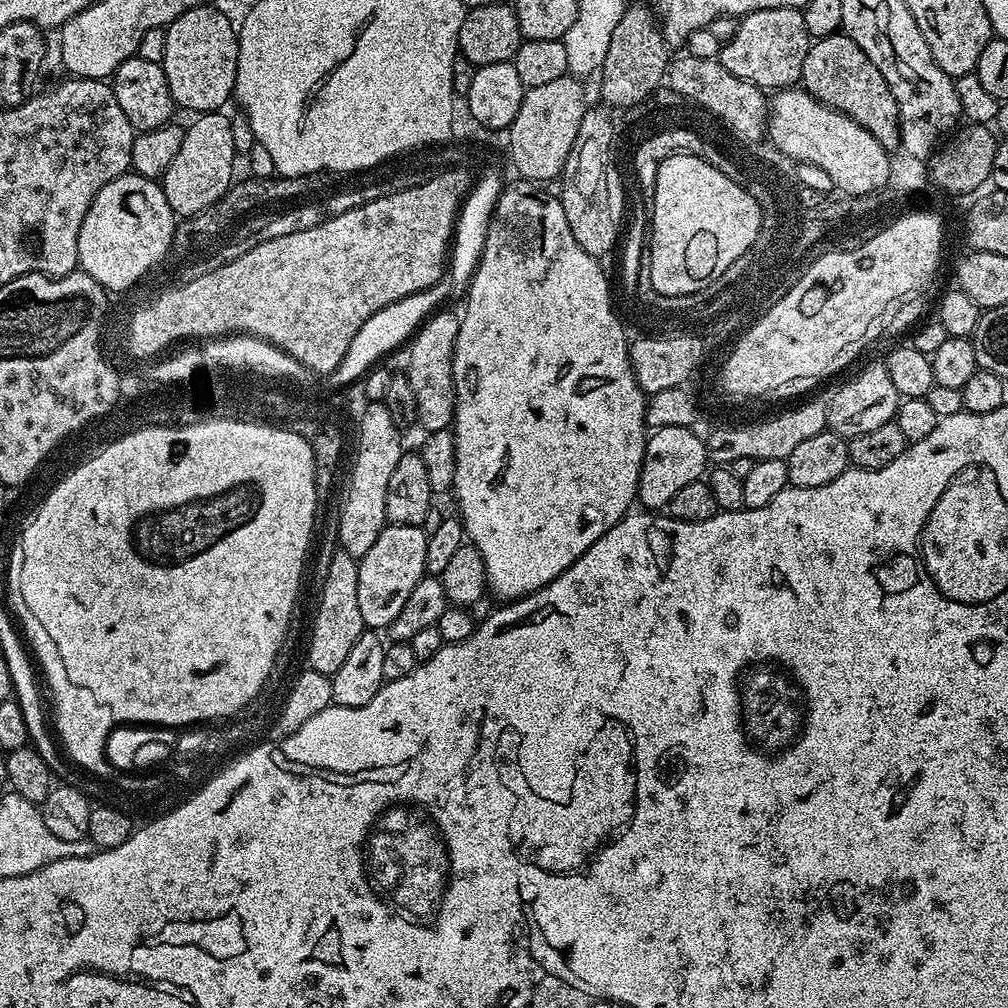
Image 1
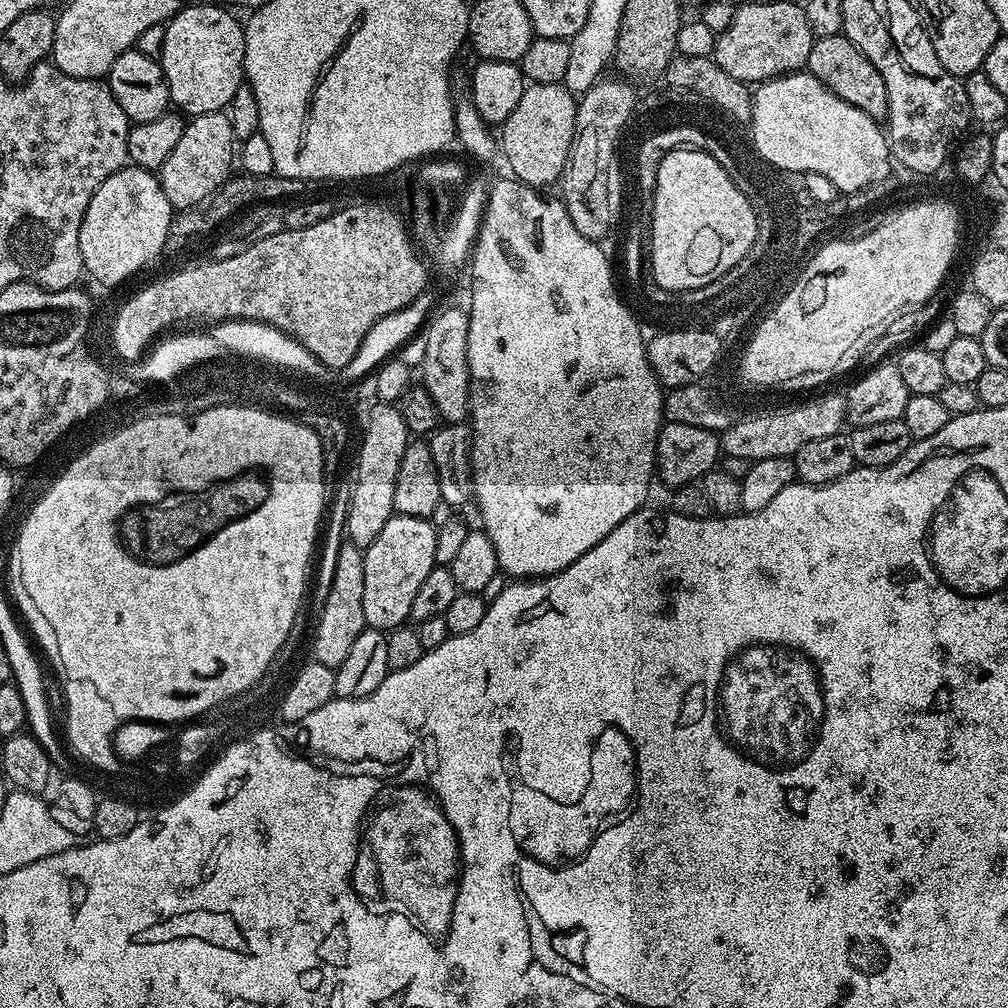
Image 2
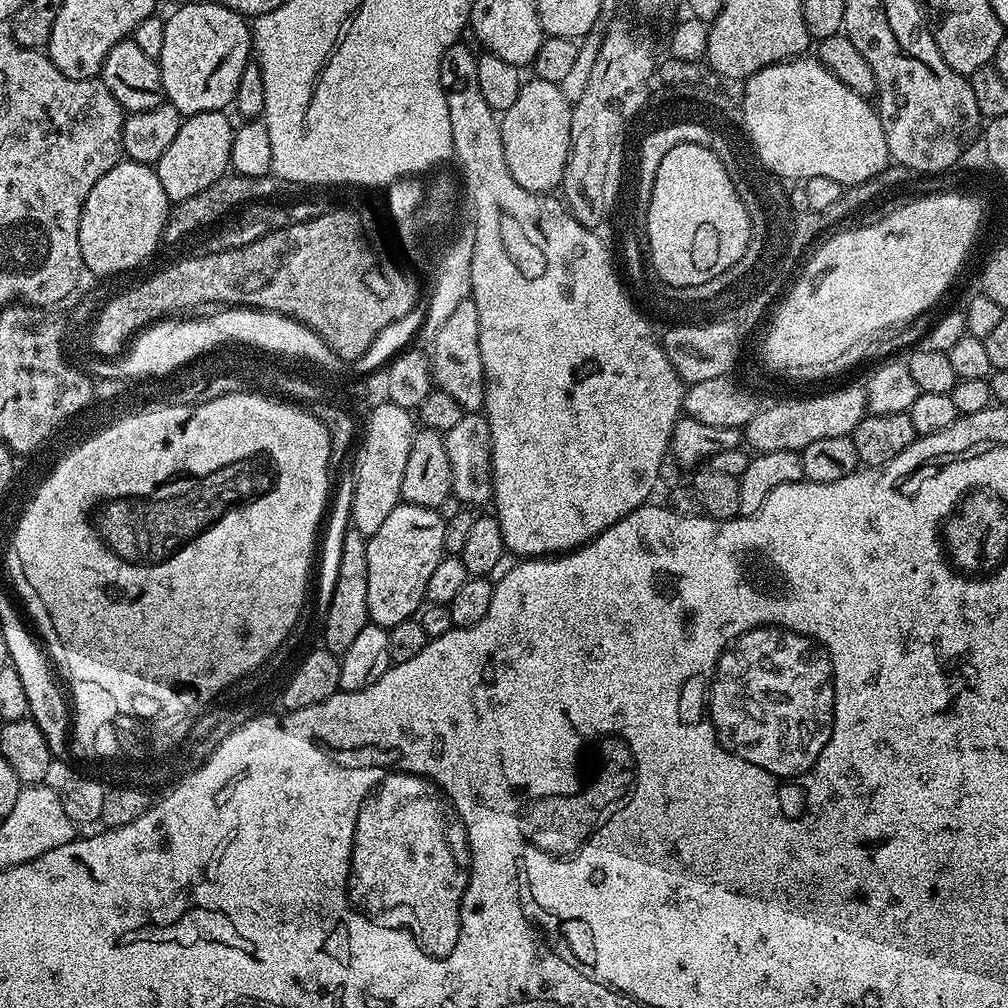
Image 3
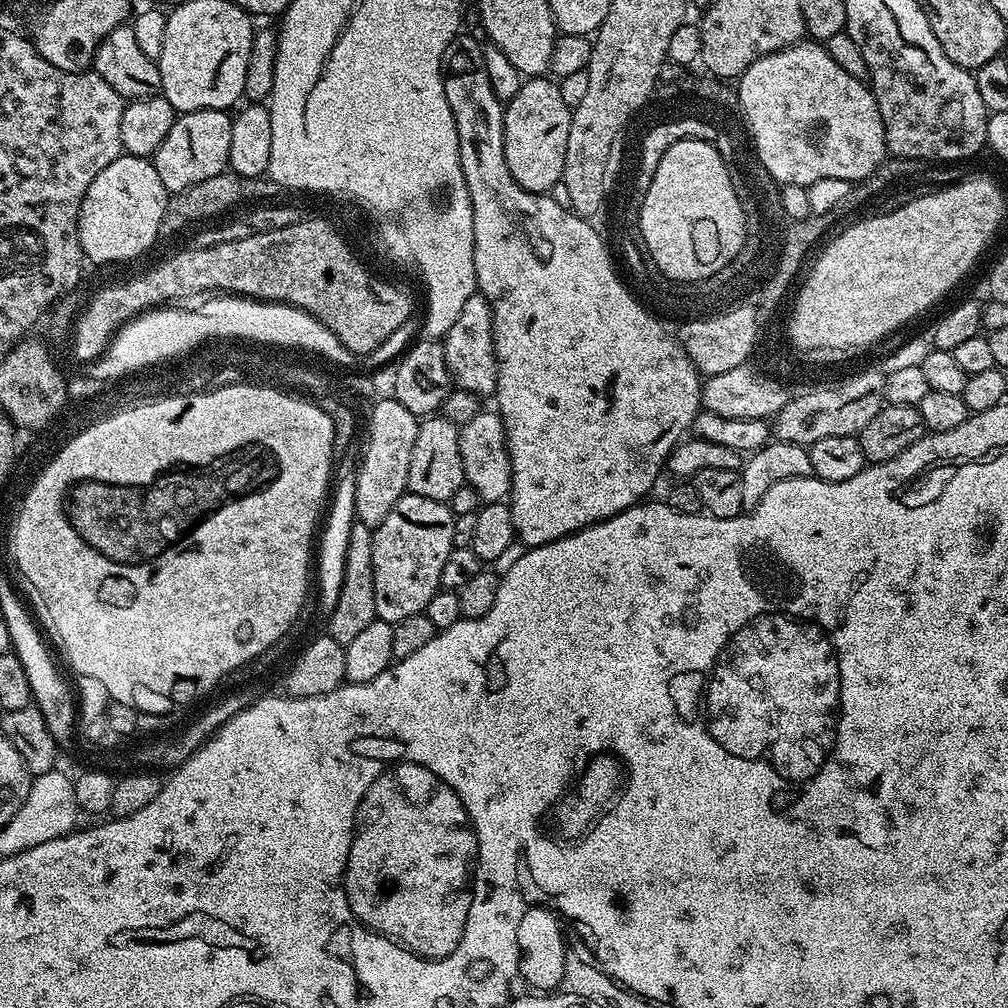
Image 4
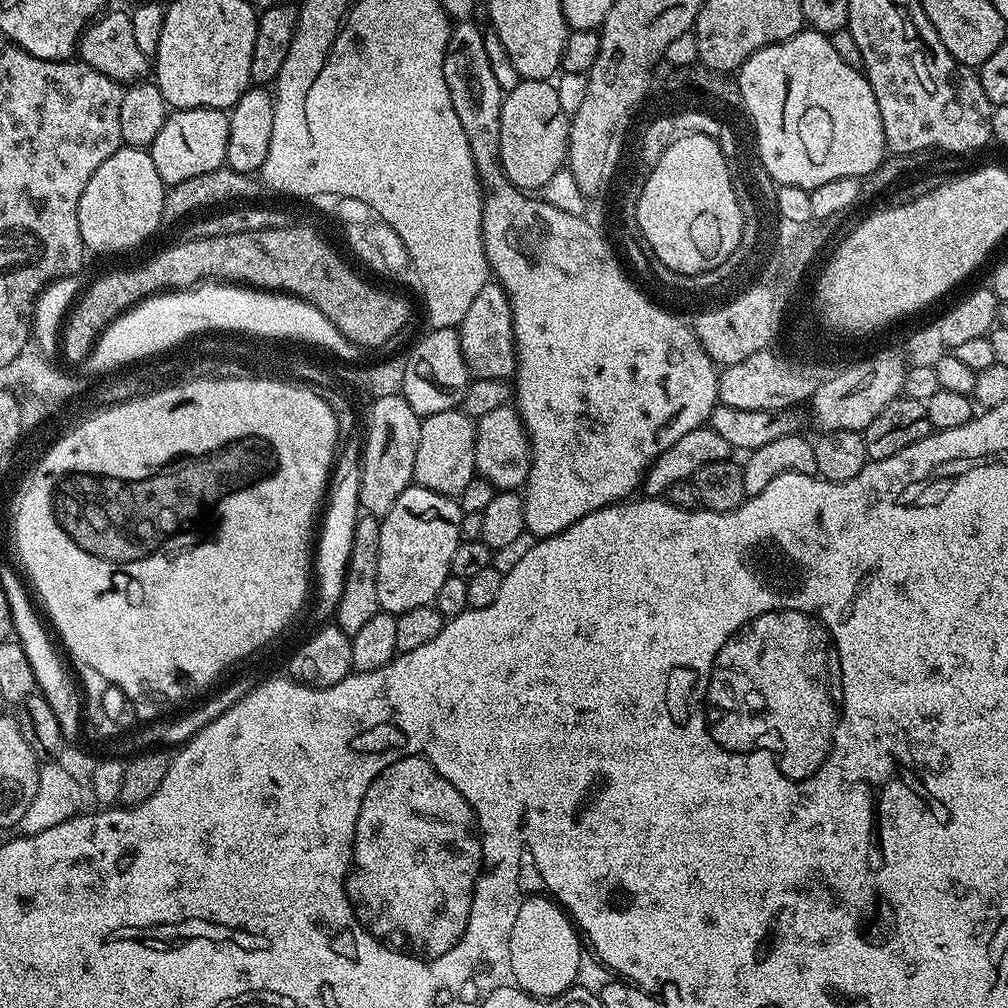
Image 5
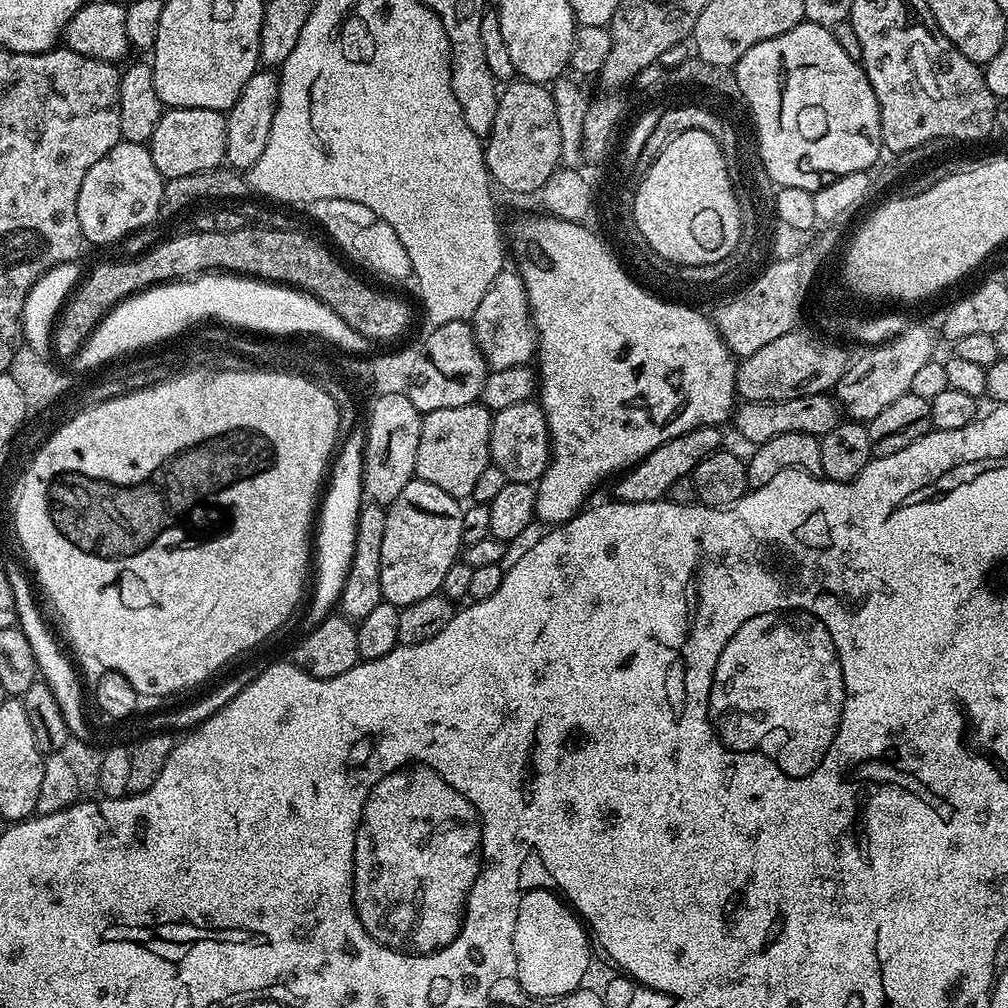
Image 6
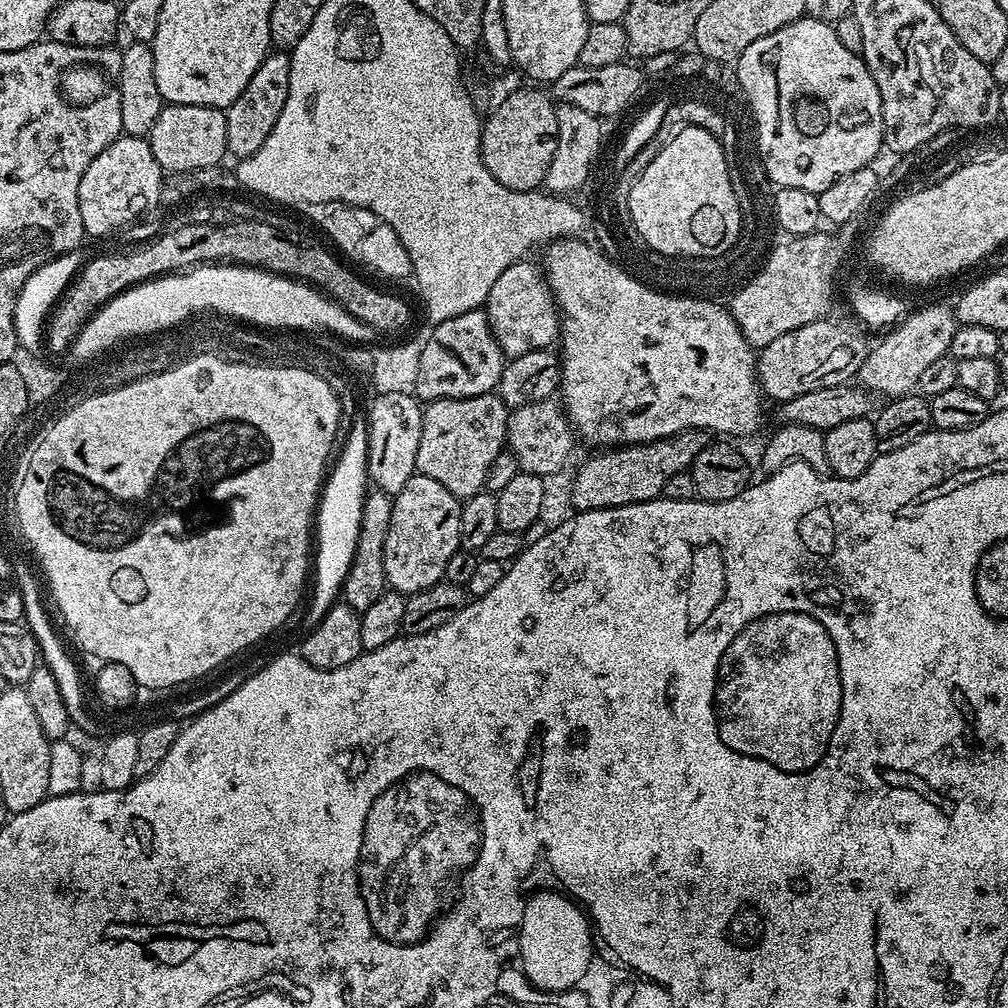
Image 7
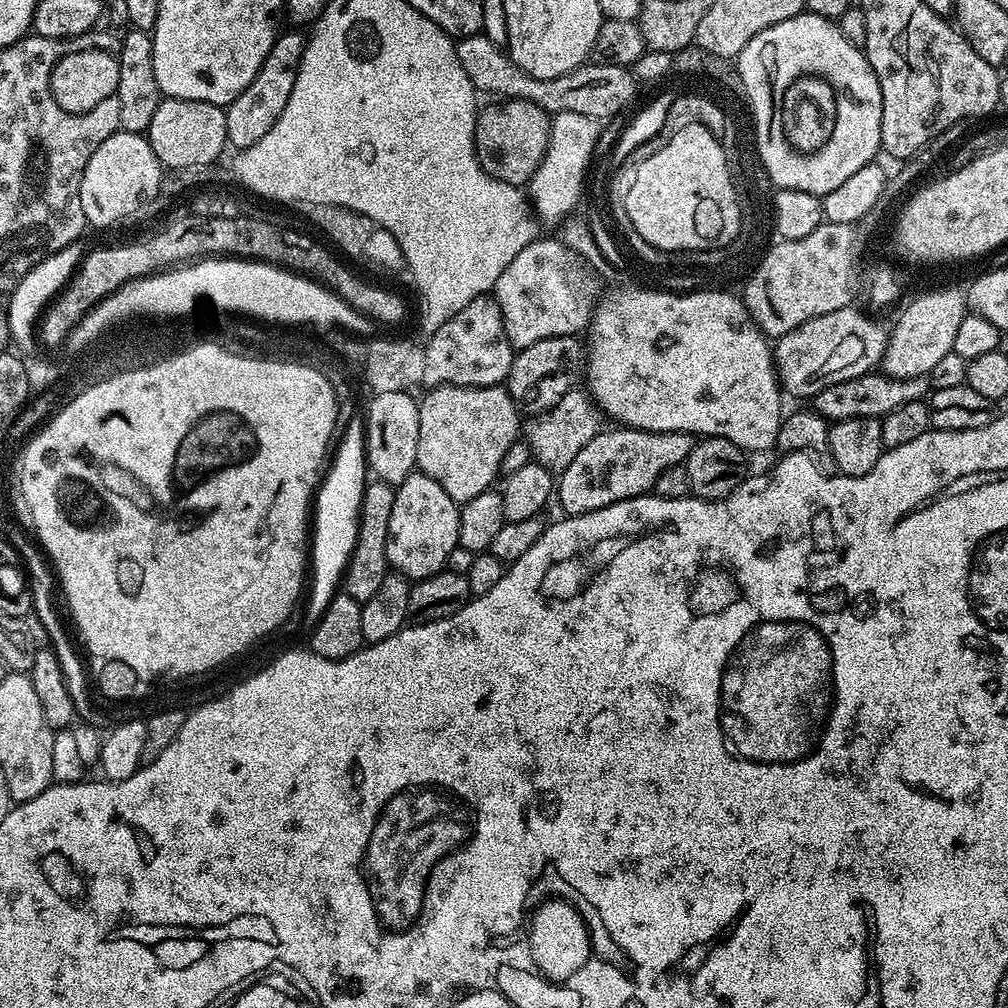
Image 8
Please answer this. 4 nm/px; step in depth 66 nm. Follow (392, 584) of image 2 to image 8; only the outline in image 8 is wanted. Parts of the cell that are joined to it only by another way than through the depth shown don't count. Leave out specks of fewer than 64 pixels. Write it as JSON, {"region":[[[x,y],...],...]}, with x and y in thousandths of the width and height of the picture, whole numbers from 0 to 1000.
{"region":[[[410,467],[393,484],[391,506],[387,510],[387,530],[383,530],[383,554],[386,564],[392,565],[398,571],[404,571],[406,576],[422,575],[431,569],[441,566],[446,546],[454,543],[454,518],[456,517],[455,503],[448,497],[446,490],[431,478],[431,474],[422,472],[420,468]]]}

